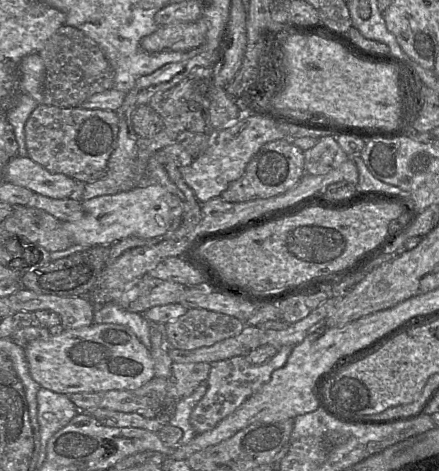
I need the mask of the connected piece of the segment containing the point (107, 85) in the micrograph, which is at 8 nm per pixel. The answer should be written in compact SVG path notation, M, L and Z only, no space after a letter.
M60 27L38 52L45 66L43 104L60 108L79 107L94 94L110 90L115 84L114 70L98 44L81 30Z

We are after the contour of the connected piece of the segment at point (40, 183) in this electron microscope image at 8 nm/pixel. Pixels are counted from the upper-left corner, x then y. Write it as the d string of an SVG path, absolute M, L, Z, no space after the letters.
M16 155L6 164L3 179L34 193L53 199L67 199L76 191L77 181L61 174L50 173L27 157Z

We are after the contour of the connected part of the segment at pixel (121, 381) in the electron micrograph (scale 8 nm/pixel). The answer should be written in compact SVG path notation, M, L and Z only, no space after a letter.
M96 324L78 329L59 329L48 340L34 340L24 348L31 377L42 388L64 395L84 392L137 389L155 377L150 350L124 325Z

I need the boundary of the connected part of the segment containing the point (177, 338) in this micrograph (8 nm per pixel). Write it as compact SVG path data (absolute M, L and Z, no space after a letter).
M191 308L178 319L166 324L173 348L193 350L239 335L245 323L235 317L201 308Z

